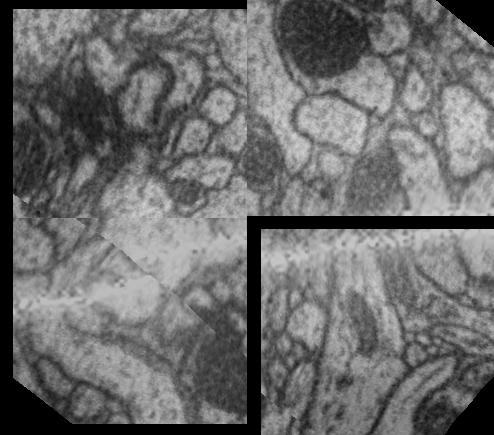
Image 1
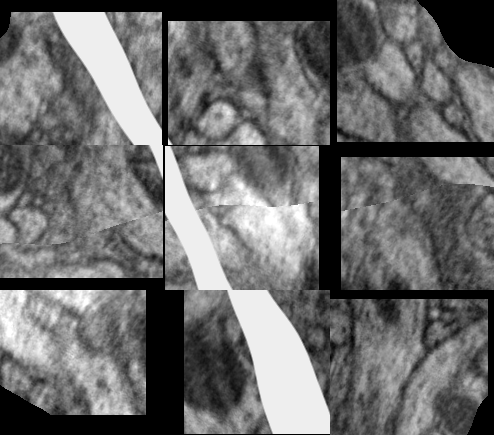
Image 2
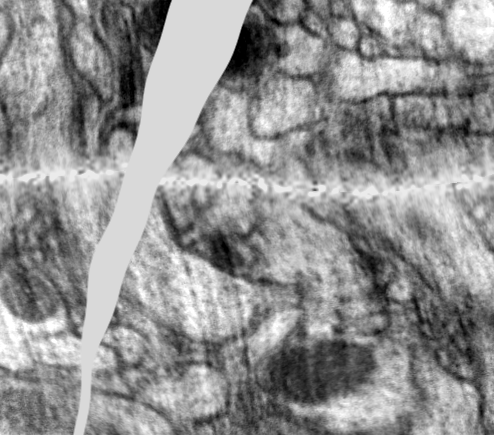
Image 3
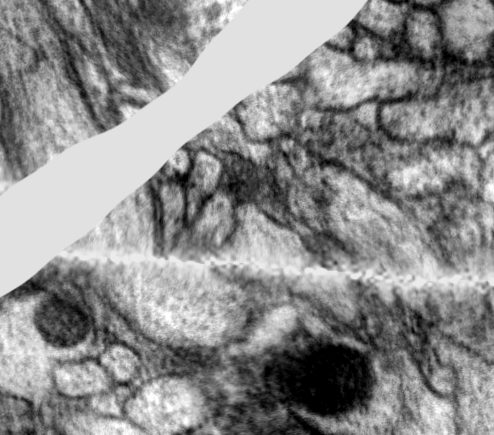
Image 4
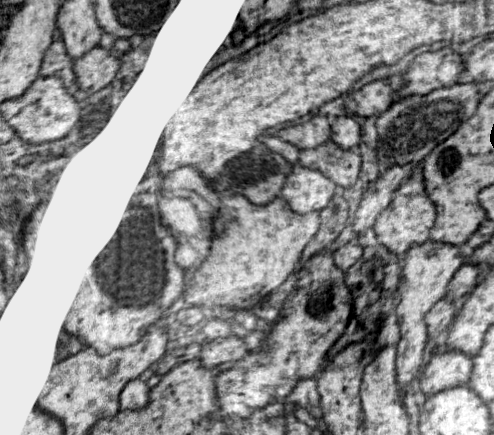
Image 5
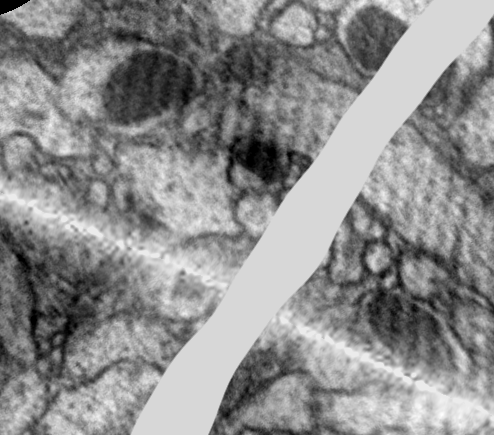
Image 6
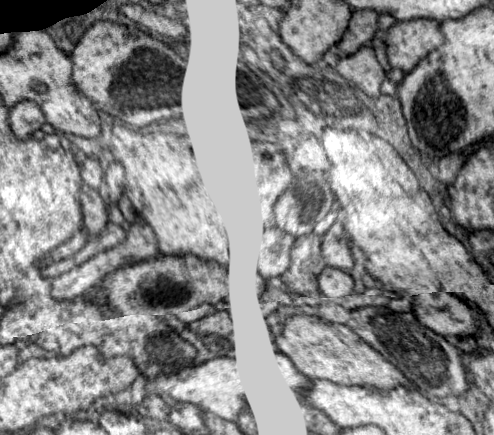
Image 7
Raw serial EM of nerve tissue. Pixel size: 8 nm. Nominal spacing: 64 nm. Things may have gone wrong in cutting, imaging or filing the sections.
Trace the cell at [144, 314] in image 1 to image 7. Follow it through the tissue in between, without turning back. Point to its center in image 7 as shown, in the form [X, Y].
[316, 21]

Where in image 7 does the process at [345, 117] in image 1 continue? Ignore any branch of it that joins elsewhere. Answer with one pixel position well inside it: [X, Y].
[329, 350]

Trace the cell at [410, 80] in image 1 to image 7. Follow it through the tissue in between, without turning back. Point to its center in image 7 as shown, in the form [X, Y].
[188, 420]

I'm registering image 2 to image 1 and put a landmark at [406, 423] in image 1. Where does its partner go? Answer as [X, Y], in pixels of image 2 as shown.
[424, 408]

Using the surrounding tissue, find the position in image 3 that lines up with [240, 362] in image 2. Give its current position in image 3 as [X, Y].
[352, 344]

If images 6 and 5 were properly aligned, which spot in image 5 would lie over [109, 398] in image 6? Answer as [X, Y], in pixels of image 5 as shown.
[387, 409]

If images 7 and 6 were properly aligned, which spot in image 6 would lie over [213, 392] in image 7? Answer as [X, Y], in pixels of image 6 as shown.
[290, 408]

